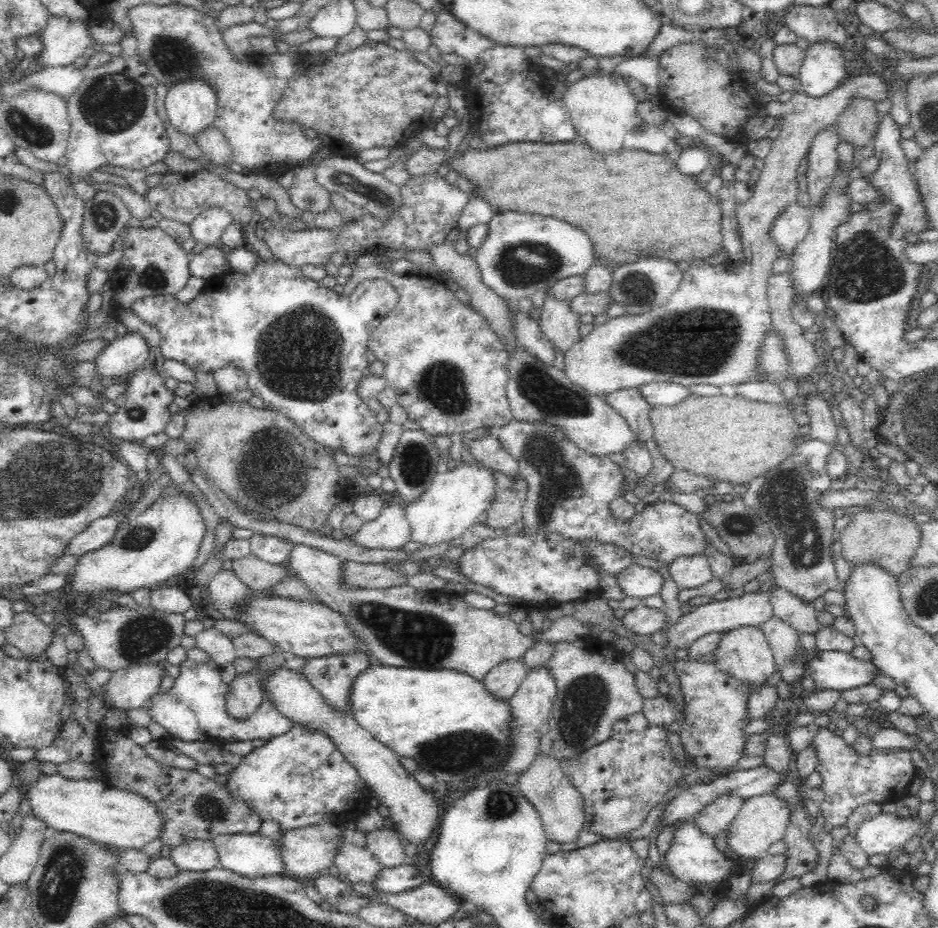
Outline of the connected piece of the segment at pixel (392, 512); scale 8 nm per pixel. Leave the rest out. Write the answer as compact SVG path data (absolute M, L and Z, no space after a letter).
M395 497L377 518L363 523L358 532L348 539L366 549L400 548L410 540L410 526L404 514L404 503Z

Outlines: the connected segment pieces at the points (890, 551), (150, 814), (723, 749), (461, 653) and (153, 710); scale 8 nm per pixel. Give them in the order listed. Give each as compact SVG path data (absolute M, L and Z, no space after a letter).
M884 509L858 512L840 532L835 556L843 558L852 568L872 562L898 578L908 568L912 556L918 550L920 538L919 524L913 522L907 514Z
M56 773L40 775L26 794L32 815L44 821L50 832L71 832L116 848L139 851L163 832L164 819L155 804L139 793L114 788L105 779L70 780Z
M697 656L674 661L674 668L678 673L684 700L686 700L686 706L684 706L686 718L682 720L682 734L679 734L682 736L684 754L696 756L698 768L712 768L712 770L732 768L738 762L738 758L742 758L744 744L747 742L746 734L742 734L742 728L748 722L746 704L748 704L748 695L753 689L750 685L744 685L737 677L720 670L716 664L699 662Z
M294 542L285 564L320 602L344 616L348 626L361 638L369 654L380 658L386 666L456 669L482 681L501 661L522 659L533 645L531 636L522 635L518 631L519 626L508 615L497 616L491 610L474 609L467 605L462 597L453 597L442 590L416 590L407 585L384 590L351 589L342 578L343 561L321 548Z
M193 647L186 650L186 658L178 666L179 672L174 678L172 688L156 692L146 705L150 719L164 727L168 734L176 739L216 741L220 744L226 740L270 740L293 728L291 720L272 704L270 698L264 698L252 716L234 718L228 715L225 694L229 691L229 685L220 677L222 668L201 648Z

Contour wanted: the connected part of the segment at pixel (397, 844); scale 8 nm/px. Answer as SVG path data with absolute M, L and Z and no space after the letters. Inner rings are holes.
M394 828L373 830L366 837L367 849L383 868L394 868L409 861L401 837Z

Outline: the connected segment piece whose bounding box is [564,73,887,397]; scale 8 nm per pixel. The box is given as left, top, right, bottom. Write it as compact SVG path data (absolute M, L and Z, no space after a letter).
M875 73L858 76L847 76L842 84L838 85L834 90L832 90L831 93L821 96L822 98L811 98L801 90L792 93L791 97L792 98L790 98L786 104L780 104L780 102L778 102L776 99L764 104L765 112L768 117L777 118L782 116L782 118L784 118L784 123L781 126L781 132L779 133L779 136L772 141L772 148L770 149L768 156L764 159L765 167L761 170L760 179L755 183L756 189L754 190L752 196L747 201L744 201L744 203L738 203L735 208L735 216L737 224L740 226L742 236L741 242L743 244L743 249L741 251L744 253L744 263L736 265L732 262L730 264L726 264L725 262L718 265L708 265L704 259L695 259L694 261L690 262L690 269L686 272L683 272L683 279L681 280L679 287L676 289L676 292L673 292L669 296L668 302L663 307L651 310L650 312L647 312L643 315L624 314L620 317L608 319L603 324L595 326L587 336L581 338L579 341L577 341L576 344L572 345L572 348L569 348L564 353L565 375L576 386L580 386L580 388L583 388L590 394L604 397L617 390L636 388L642 386L643 384L650 384L651 382L674 382L687 387L692 384L711 384L723 388L726 385L737 385L748 381L758 381L759 379L766 380L766 376L763 376L762 369L760 369L758 365L759 349L762 347L763 338L767 334L768 328L772 327L771 311L767 297L767 280L772 274L772 264L779 258L780 253L778 245L776 245L776 243L770 239L770 235L768 235L768 232L770 232L770 229L768 228L772 226L774 218L776 218L776 216L778 216L778 214L780 214L780 212L782 212L782 210L784 210L784 208L786 208L790 202L797 201L798 187L796 182L796 170L800 164L800 160L802 160L802 156L804 156L804 154L806 154L810 148L810 145L815 139L815 136L819 135L819 132L835 127L838 124L838 120L840 120L840 116L842 116L842 114L848 110L848 106L850 106L850 102L852 102L852 100L872 100L876 102L887 99L884 80Z

